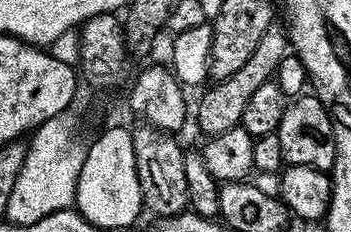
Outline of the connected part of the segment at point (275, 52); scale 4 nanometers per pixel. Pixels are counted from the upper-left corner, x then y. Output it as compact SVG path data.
M274 24L263 32L263 40L259 40L259 45L255 52L251 52L251 57L239 72L227 76L227 80L213 82L210 90L201 98L201 103L197 106L197 126L205 133L205 136L212 136L219 132L227 132L227 128L235 128L241 125L241 117L247 109L247 103L251 101L251 96L264 82L270 81L276 75L279 64L290 57L291 47L289 35L280 25Z

